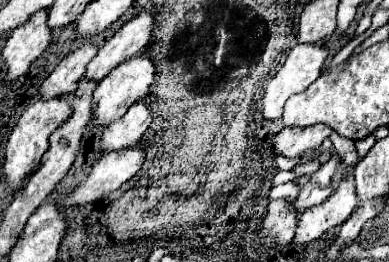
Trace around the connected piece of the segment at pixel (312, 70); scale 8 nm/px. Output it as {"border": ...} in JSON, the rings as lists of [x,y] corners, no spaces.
{"border":[[[298,43],[286,57],[284,67],[268,83],[264,95],[264,115],[268,119],[280,119],[284,103],[290,95],[308,89],[322,73],[328,47],[316,43]]]}

